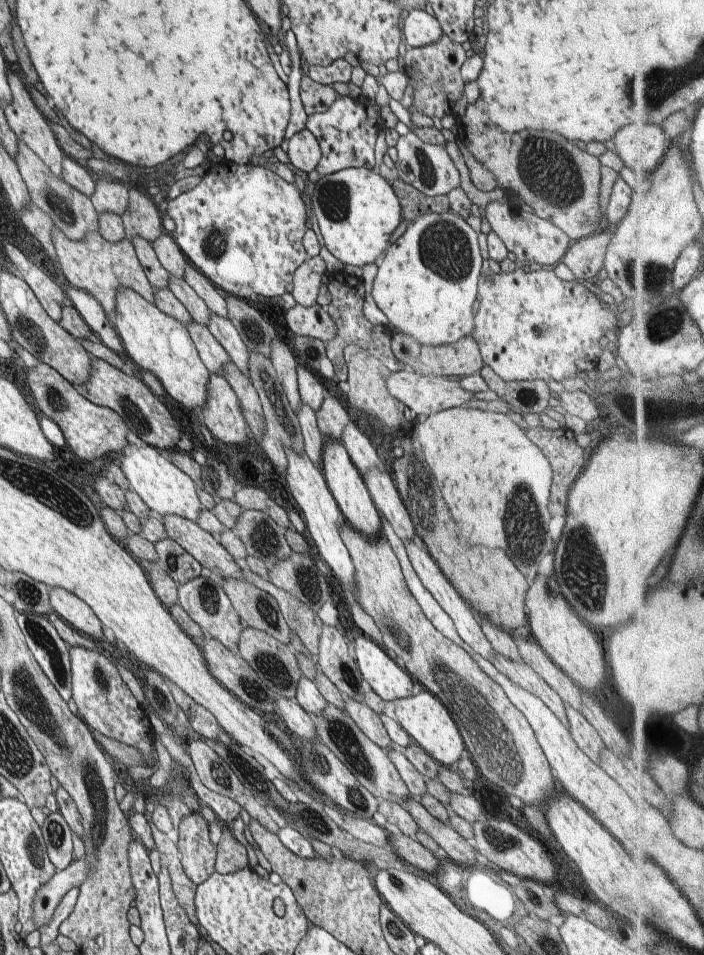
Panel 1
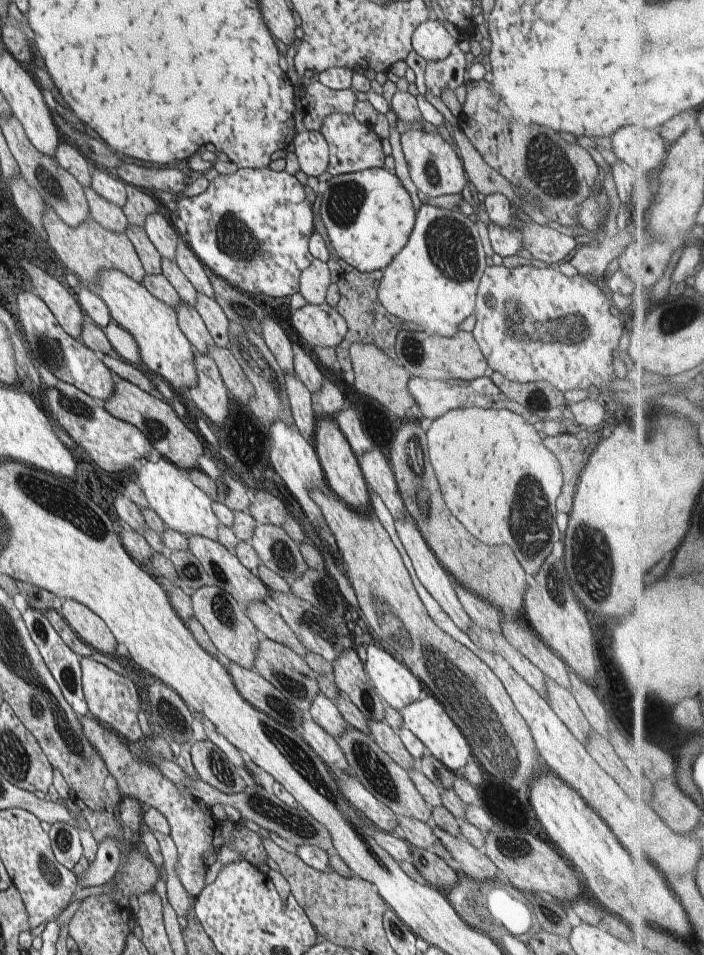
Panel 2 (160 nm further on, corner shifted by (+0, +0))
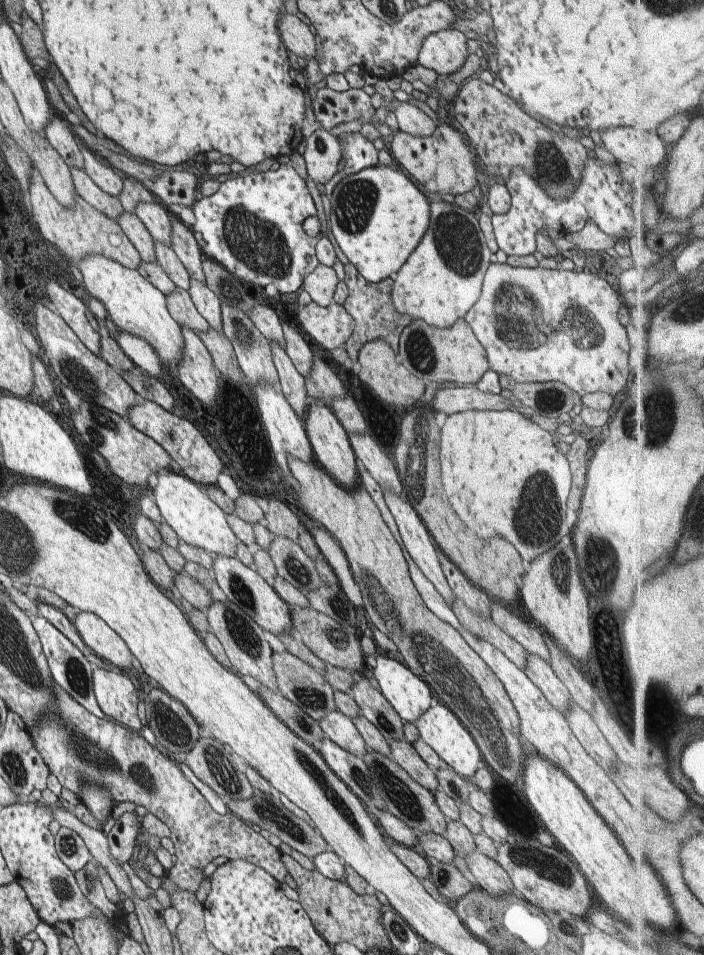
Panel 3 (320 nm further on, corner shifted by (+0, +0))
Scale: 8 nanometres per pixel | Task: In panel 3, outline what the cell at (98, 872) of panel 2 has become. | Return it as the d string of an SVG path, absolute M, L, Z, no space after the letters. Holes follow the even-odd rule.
M135 811L124 813L115 820L106 838L117 863L124 864L130 860L140 831L141 821Z

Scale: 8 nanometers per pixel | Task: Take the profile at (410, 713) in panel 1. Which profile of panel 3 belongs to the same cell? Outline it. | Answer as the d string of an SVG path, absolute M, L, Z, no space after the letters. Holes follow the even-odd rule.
M434 702L414 724L418 728L420 739L426 742L432 750L435 750L448 767L452 767L461 777L470 781L478 770L479 764L482 763L483 754L480 754L475 738L472 738L460 719L456 718L456 715L452 714L447 706Z

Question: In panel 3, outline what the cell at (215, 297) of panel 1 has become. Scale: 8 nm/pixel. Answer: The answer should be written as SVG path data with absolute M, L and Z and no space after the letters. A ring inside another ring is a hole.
M171 216L171 247L189 272L190 278L205 282L202 246L198 237L178 216Z

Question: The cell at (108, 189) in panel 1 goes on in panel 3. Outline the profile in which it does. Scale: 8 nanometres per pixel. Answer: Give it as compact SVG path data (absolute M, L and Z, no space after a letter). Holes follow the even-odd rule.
M80 143L83 156L83 168L86 174L104 191L118 197L123 189L123 180L118 171L111 165L104 164L96 158L95 152L90 150L84 143Z

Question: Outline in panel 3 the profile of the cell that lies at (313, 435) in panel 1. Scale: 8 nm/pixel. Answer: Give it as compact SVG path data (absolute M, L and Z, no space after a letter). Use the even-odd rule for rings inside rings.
M276 341L270 342L273 363L277 370L280 389L284 396L288 399L290 406L295 410L295 413L304 420L308 406L307 388L305 378L300 374L300 371L294 366L285 348Z

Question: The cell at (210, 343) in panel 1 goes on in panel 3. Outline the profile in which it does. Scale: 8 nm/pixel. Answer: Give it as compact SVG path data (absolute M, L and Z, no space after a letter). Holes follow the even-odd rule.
M176 287L165 297L171 317L181 327L190 327L196 333L206 332L210 328L208 321L198 312L187 290Z

